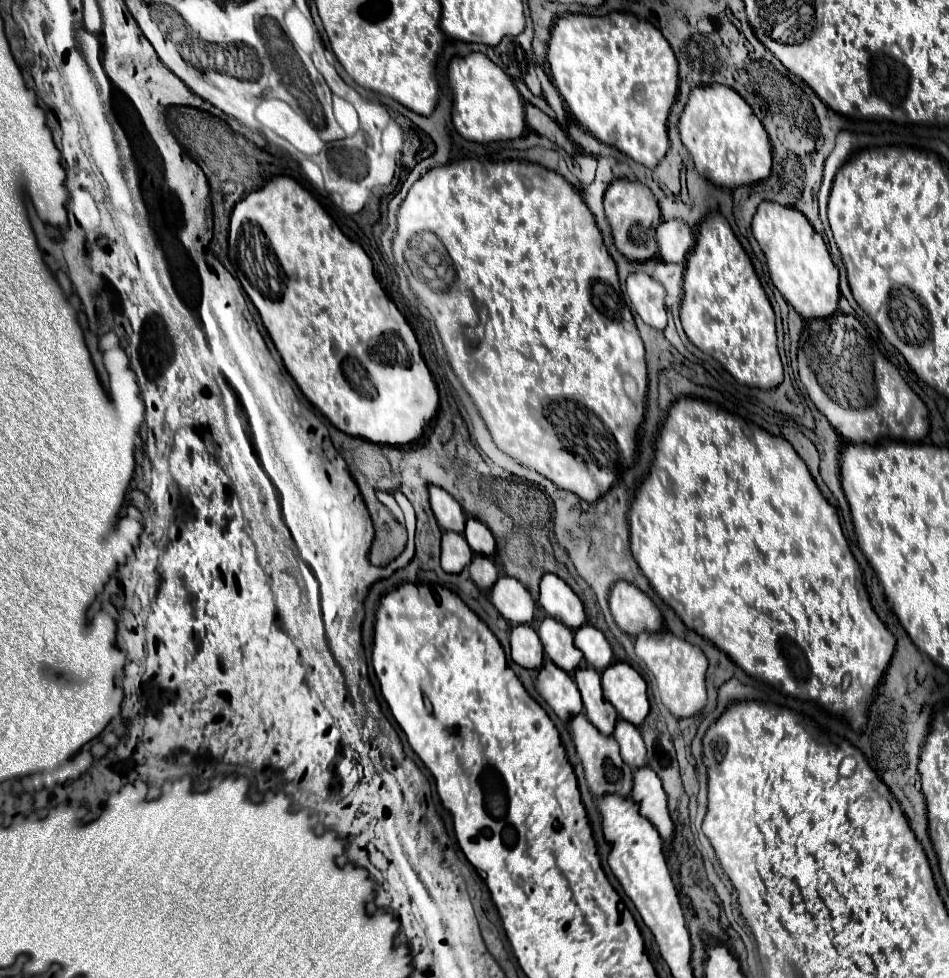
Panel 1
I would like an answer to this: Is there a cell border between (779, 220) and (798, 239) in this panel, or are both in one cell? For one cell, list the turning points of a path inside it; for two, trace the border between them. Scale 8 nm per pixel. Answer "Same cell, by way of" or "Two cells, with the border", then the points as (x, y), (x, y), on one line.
Same cell, by way of (791, 229)

